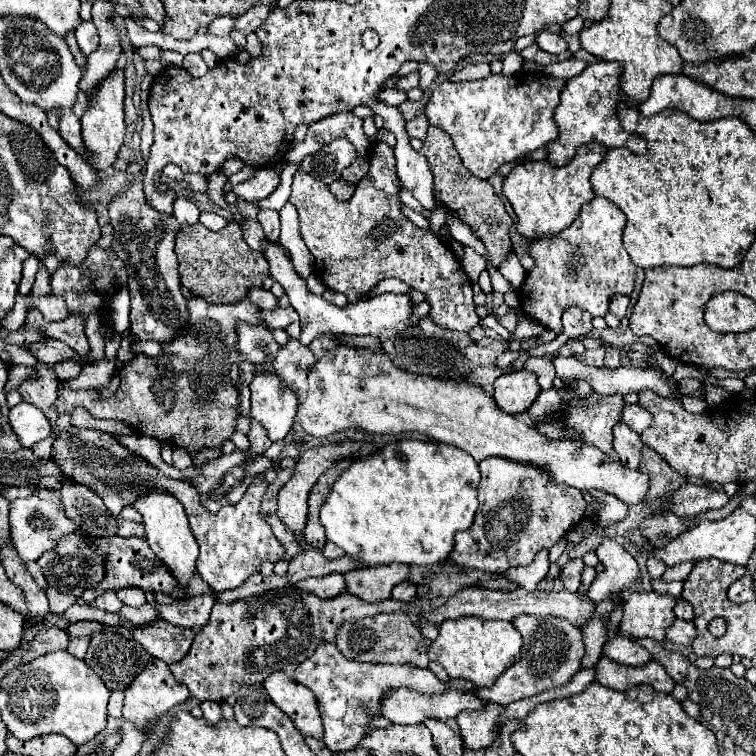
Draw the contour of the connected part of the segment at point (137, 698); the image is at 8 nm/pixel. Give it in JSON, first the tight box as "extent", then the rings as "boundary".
{"extent":[124,660,188,734],"boundary":[[[150,660],[148,668],[144,668],[144,672],[128,686],[128,690],[124,692],[126,696],[126,704],[124,704],[124,718],[130,720],[136,728],[140,728],[144,734],[152,732],[156,722],[160,720],[160,716],[164,716],[168,710],[172,710],[174,706],[182,704],[188,700],[188,688],[184,688],[184,684],[180,684],[172,672],[168,670],[168,664],[162,660]]]}

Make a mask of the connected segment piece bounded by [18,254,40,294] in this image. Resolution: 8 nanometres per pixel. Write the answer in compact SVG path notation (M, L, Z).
M30 254L30 258L24 262L24 274L22 274L22 282L20 282L20 288L18 288L22 294L32 292L38 270L40 270L40 260L38 260L38 256Z

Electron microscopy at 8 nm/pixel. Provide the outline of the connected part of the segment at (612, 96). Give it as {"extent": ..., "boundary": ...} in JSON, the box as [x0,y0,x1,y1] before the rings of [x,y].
{"extent":[544,62,646,166],"boundary":[[[596,62],[586,66],[578,76],[570,78],[560,92],[560,104],[554,110],[554,122],[560,128],[560,134],[556,140],[544,146],[546,150],[546,160],[550,164],[562,166],[572,160],[574,152],[578,146],[588,144],[588,142],[598,142],[606,148],[628,148],[634,154],[644,154],[646,144],[634,134],[628,134],[622,130],[618,118],[616,118],[616,104],[620,102],[618,96],[618,86],[620,86],[620,66],[616,62]]]}

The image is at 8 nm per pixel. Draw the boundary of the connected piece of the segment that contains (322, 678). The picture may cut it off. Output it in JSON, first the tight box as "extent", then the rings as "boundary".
{"extent":[294,644,474,752],"boundary":[[[320,644],[316,652],[304,660],[294,676],[296,682],[308,686],[318,700],[318,708],[322,714],[324,724],[324,744],[332,752],[344,752],[358,744],[360,738],[364,738],[364,730],[370,724],[374,716],[380,716],[380,698],[384,692],[400,686],[408,686],[420,692],[444,692],[448,688],[468,692],[474,686],[462,680],[452,680],[448,686],[440,682],[428,668],[408,668],[408,666],[386,666],[386,664],[364,664],[364,662],[352,662],[340,656],[338,648],[334,644]]]}

